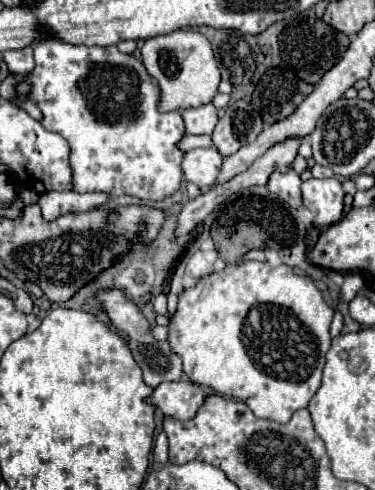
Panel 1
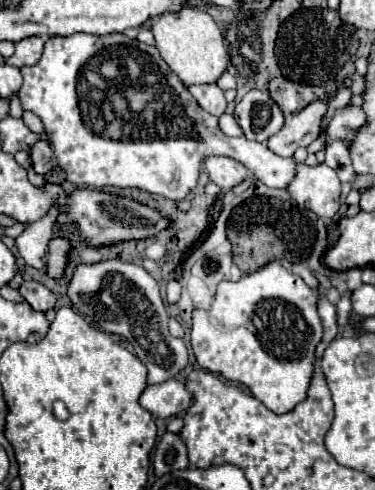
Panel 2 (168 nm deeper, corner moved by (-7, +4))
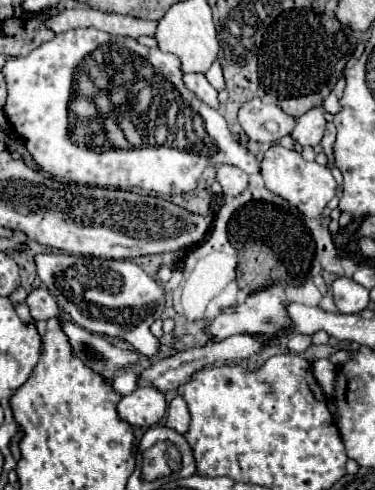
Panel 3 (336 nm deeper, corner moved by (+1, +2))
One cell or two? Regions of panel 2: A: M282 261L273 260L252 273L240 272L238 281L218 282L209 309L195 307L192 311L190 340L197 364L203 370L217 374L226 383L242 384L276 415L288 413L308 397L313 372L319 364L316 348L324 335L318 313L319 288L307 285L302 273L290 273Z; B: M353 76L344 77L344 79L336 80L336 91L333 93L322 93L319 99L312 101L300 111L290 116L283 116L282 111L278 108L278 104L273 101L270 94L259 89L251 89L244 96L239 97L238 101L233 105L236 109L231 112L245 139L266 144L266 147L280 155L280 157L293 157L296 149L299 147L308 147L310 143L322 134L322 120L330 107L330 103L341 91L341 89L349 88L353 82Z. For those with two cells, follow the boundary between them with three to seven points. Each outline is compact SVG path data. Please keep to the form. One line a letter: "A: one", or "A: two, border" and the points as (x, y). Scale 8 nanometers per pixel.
A: one
B: two, border (286, 117), (282, 126), (265, 143)

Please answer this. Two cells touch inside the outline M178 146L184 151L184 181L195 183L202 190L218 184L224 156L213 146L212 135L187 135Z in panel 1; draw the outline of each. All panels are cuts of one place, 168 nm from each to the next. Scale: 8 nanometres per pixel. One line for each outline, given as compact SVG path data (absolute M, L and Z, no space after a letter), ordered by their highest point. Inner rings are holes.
M187 135L181 139L178 146L184 152L192 151L196 148L209 148L213 146L212 135Z
M215 146L184 152L182 162L184 181L191 181L202 190L214 188L218 184L223 159L224 156Z

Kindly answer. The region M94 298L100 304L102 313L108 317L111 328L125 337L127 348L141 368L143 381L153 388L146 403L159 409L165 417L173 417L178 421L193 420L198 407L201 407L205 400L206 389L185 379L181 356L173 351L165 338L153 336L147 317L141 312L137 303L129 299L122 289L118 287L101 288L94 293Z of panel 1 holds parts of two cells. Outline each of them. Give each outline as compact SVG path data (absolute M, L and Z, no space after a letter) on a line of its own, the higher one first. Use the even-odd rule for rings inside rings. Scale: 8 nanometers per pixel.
M118 287L101 288L94 293L94 298L100 304L102 313L108 317L111 328L125 337L127 348L129 348L133 359L141 368L143 381L146 385L155 388L163 382L185 379L181 356L173 351L165 338L153 336L147 317L141 312L137 303L129 299L122 289L118 289Z
M184 379L160 383L158 387L153 388L146 403L159 409L165 417L189 421L194 419L205 397L206 389Z

